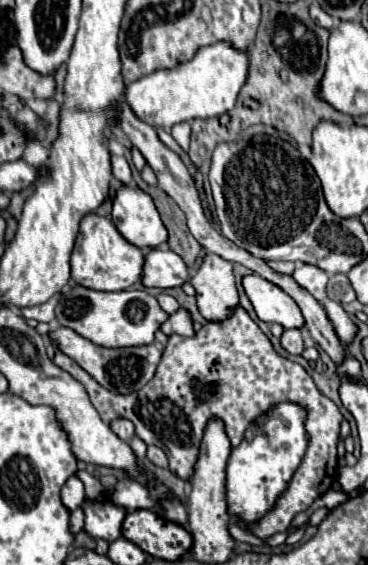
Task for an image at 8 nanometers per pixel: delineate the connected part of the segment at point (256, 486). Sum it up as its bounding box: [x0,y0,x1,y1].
[225,401,309,531]

